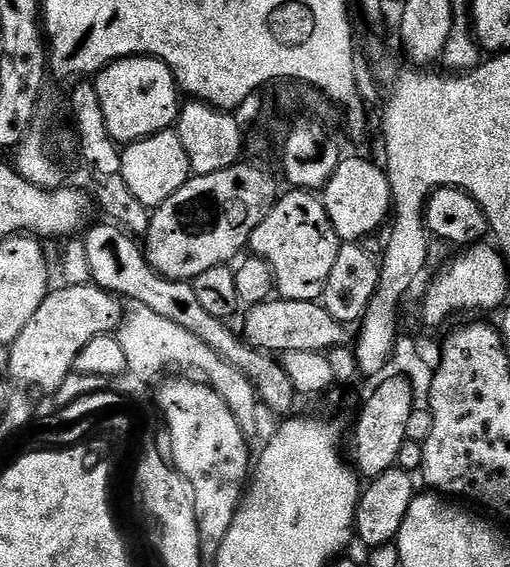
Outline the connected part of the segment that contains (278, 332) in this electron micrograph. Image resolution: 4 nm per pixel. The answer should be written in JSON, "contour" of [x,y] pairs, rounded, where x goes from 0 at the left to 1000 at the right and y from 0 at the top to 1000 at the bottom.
{"contour":[[[551,522],[531,524],[492,538],[482,549],[482,563],[471,573],[471,587],[482,601],[514,617],[563,624],[573,617],[592,621],[645,621],[657,614],[671,614],[688,601],[680,570],[663,568],[651,550],[643,550],[629,531],[565,529]]]}

